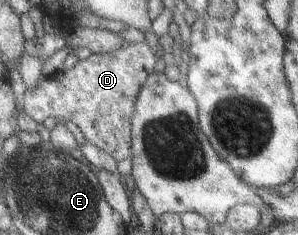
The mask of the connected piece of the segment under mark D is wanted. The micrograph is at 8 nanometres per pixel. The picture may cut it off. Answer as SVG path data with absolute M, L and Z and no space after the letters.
M147 41L125 42L109 53L92 53L87 59L78 60L71 69L51 77L42 76L32 89L24 89L23 112L37 123L49 117L71 121L86 141L106 151L115 163L128 160L132 105L140 85L153 72L159 54L158 47L149 46Z

